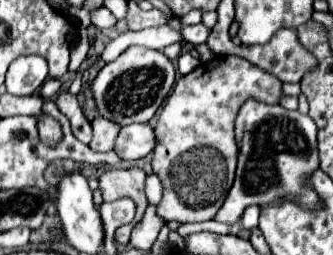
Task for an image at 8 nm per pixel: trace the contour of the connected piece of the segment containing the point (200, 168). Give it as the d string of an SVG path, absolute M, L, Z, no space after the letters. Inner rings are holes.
M224 56L224 58L212 58L210 62L202 62L202 66L194 68L190 74L180 76L180 80L174 84L172 92L168 94L164 106L158 112L158 124L154 128L156 132L156 148L152 158L152 168L158 174L164 196L158 204L158 214L170 222L206 222L212 220L218 208L224 204L224 198L234 182L236 172L236 160L238 160L238 144L234 138L234 120L236 112L240 110L240 104L244 100L260 100L264 104L280 104L284 92L280 80L266 74L258 66L250 64L248 60L242 60L238 56Z

